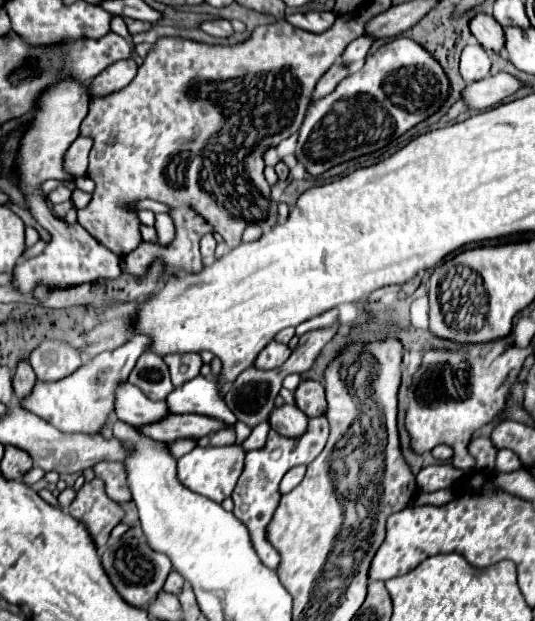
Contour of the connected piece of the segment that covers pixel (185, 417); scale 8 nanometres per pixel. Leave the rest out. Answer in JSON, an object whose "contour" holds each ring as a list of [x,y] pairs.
{"contour":[[[168,414],[164,422],[152,422],[152,426],[138,426],[148,438],[160,442],[172,442],[178,438],[202,438],[210,432],[226,428],[214,418],[204,418],[202,414]]]}

